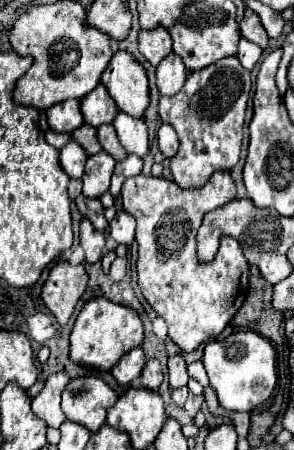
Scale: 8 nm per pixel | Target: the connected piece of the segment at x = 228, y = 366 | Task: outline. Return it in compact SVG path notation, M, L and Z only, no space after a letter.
M237 331L223 341L207 343L203 365L209 375L209 385L217 391L219 405L225 411L253 411L267 403L277 387L275 357L273 345L253 331Z

